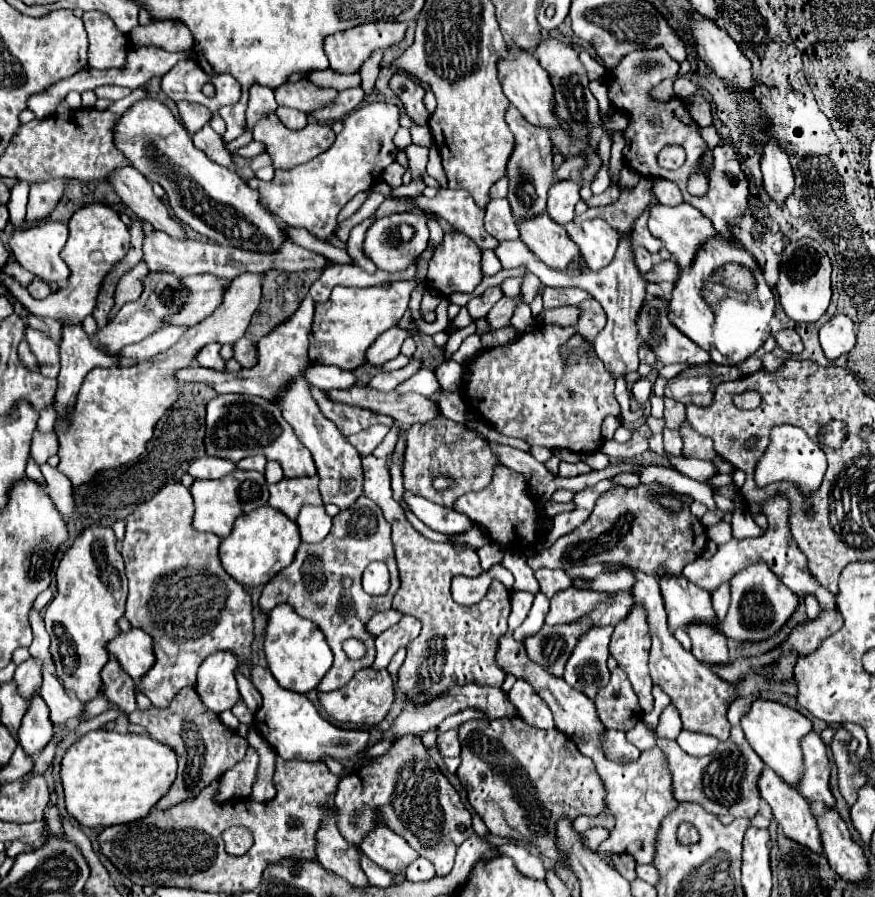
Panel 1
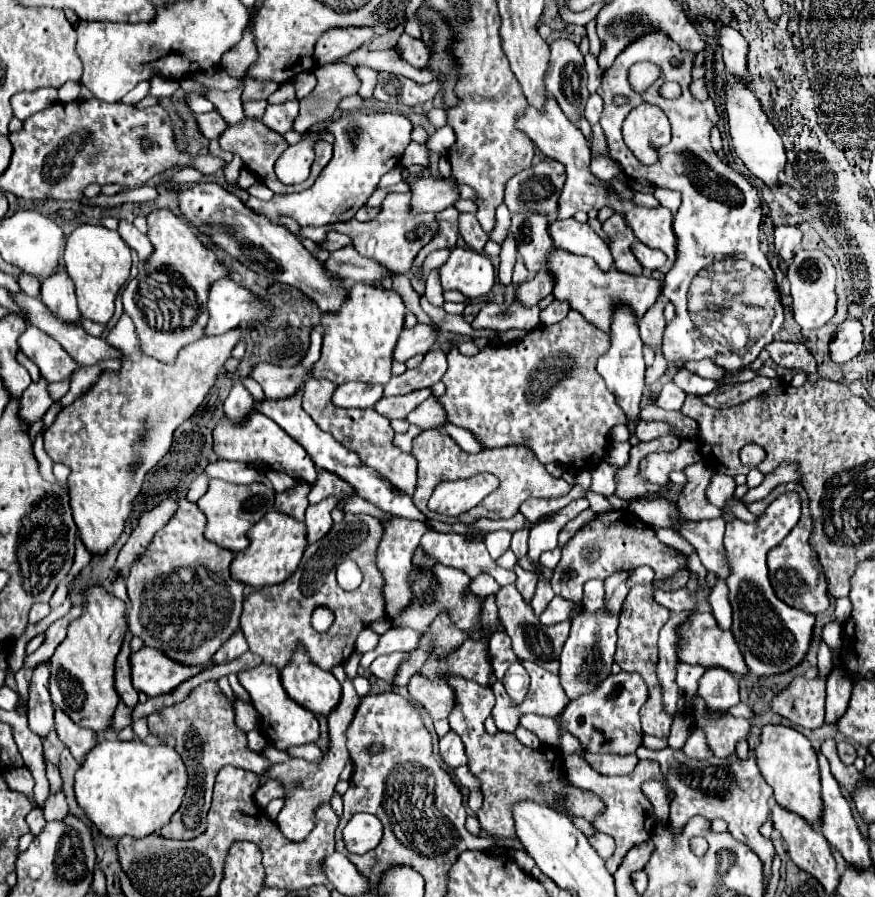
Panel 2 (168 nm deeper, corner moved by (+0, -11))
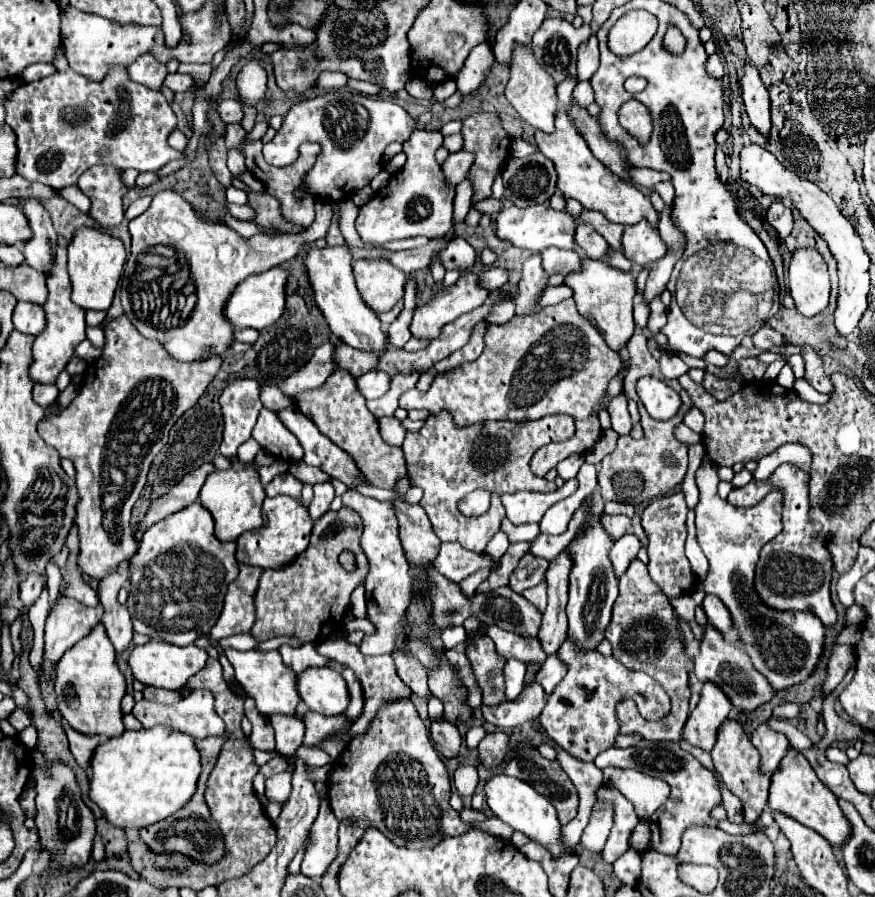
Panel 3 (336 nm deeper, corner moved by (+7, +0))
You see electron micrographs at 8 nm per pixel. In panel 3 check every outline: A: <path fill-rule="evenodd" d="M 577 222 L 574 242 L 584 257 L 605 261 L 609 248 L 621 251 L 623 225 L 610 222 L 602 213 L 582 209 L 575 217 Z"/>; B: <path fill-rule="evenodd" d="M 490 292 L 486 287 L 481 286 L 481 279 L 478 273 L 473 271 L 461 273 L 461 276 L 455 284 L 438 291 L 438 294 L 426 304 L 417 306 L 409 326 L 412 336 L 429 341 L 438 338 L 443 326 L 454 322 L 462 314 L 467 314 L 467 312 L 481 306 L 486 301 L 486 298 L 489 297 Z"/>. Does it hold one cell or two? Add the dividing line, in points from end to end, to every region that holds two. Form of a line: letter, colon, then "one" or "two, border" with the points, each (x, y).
A: two, border (577, 225), (580, 223), (589, 224), (611, 247)
B: one

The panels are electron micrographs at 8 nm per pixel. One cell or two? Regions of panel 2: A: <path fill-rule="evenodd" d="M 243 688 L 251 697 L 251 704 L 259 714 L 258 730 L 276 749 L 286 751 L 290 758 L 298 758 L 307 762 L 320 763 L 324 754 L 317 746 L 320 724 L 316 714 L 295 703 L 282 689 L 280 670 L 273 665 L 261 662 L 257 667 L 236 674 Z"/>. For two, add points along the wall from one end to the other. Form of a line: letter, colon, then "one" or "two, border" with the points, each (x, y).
A: two, border (314, 744), (293, 745), (285, 750)

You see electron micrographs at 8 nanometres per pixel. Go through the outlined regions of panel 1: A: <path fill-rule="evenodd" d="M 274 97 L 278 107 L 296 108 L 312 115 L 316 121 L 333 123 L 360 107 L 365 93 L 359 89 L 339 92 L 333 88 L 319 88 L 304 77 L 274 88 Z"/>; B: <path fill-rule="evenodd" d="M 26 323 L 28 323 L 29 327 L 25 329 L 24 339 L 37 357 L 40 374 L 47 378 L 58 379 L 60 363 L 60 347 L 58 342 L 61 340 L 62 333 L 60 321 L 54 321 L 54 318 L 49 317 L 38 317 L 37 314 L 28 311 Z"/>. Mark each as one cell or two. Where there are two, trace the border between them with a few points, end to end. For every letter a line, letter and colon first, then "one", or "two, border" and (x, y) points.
A: two, border (340, 92), (331, 102), (317, 108), (312, 114)
B: two, border (29, 327), (39, 329), (57, 342)

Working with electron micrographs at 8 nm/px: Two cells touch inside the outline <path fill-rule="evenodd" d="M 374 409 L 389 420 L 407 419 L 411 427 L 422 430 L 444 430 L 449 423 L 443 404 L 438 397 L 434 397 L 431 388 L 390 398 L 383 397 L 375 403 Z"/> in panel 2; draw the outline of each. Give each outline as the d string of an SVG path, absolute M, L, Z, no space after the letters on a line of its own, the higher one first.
M423 388L405 395L396 395L390 398L383 397L375 403L374 409L389 420L406 419L407 415L418 405L421 405L425 399L428 399L431 394L431 388Z
M433 394L428 399L425 399L421 405L413 409L406 419L411 424L411 427L422 430L444 430L445 425L449 423L443 404Z

